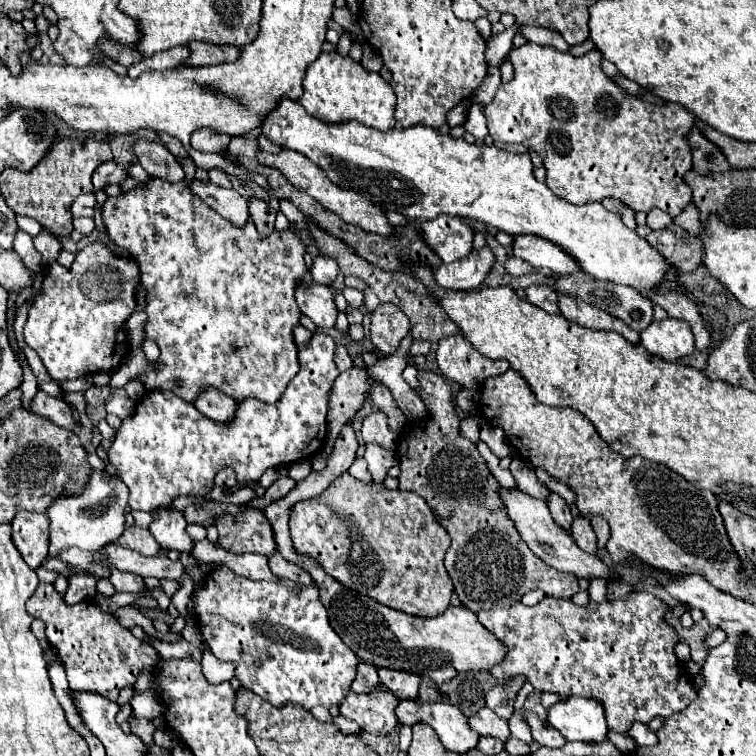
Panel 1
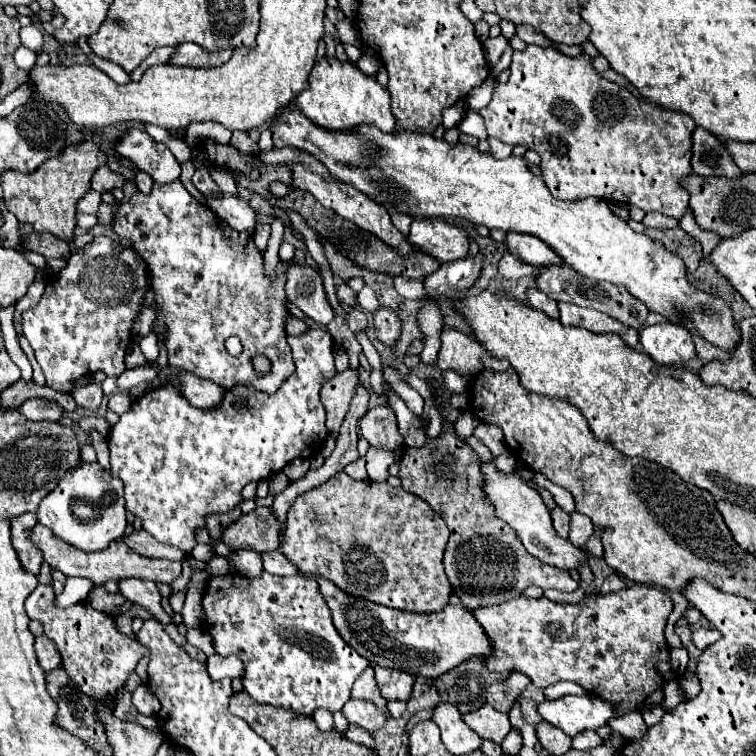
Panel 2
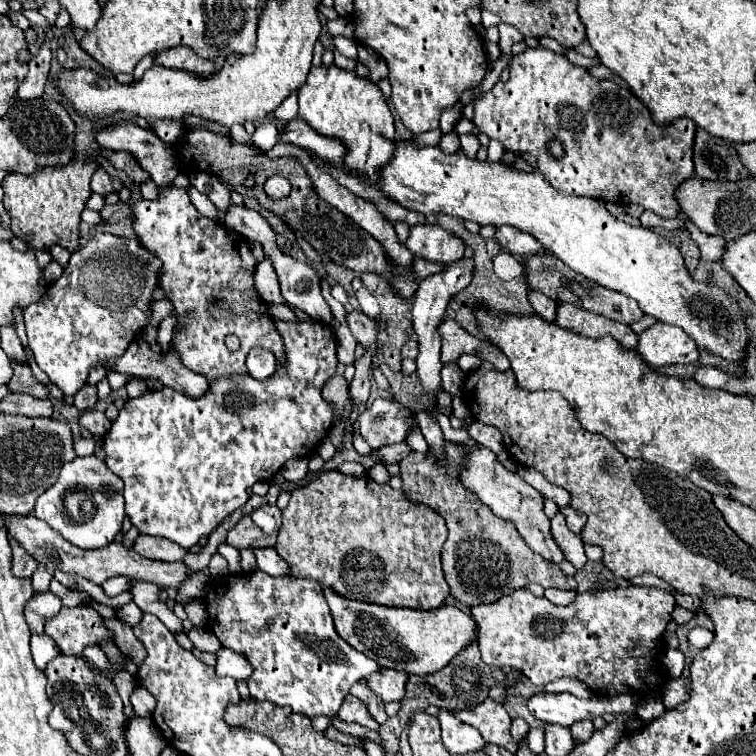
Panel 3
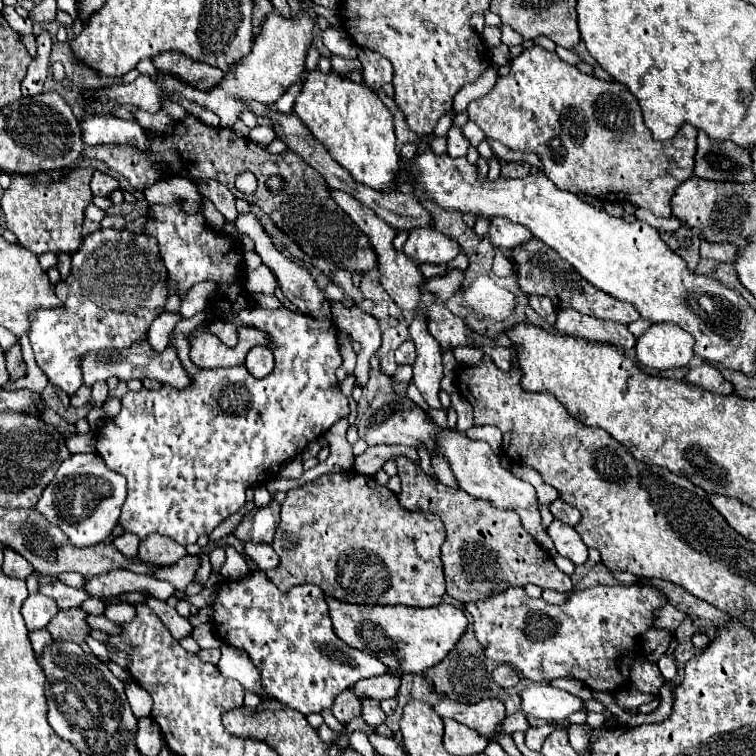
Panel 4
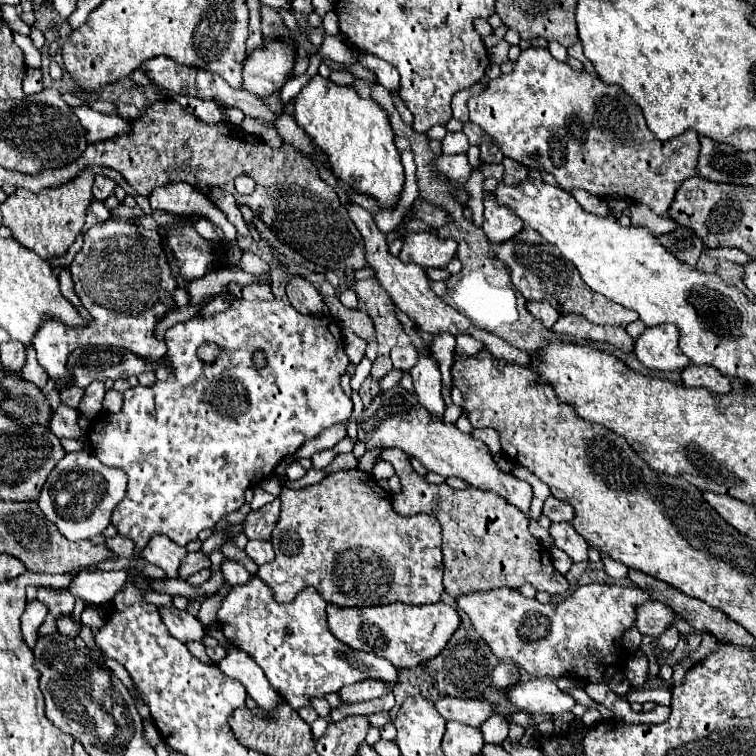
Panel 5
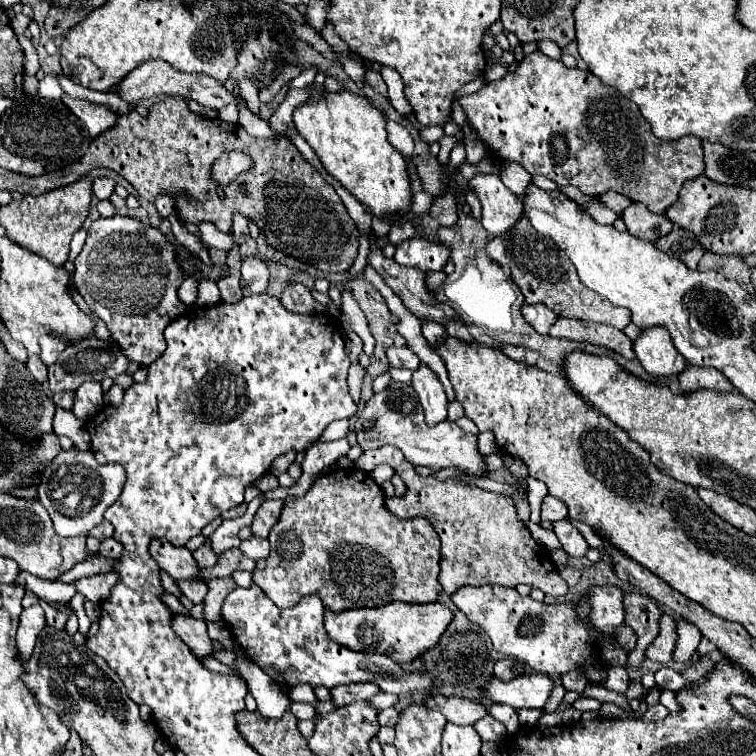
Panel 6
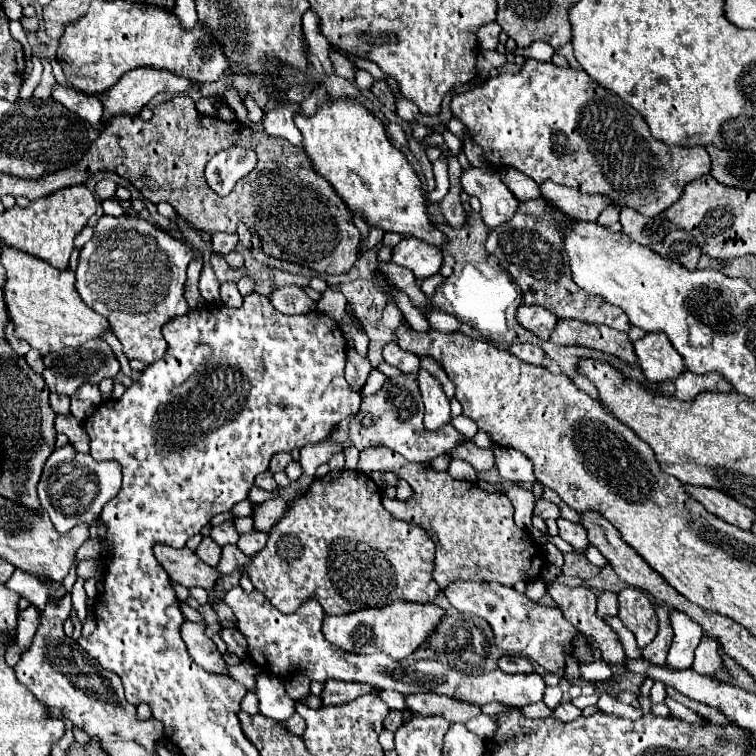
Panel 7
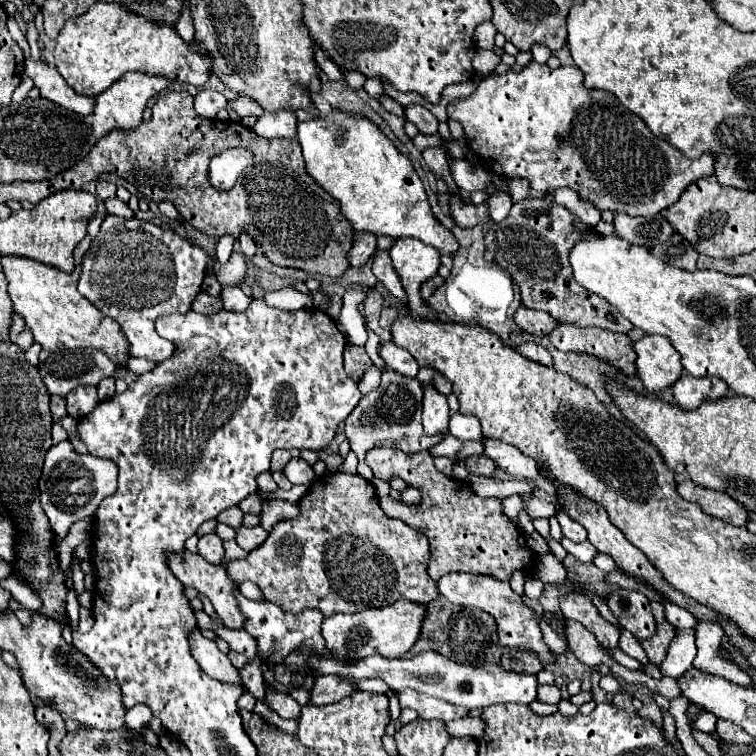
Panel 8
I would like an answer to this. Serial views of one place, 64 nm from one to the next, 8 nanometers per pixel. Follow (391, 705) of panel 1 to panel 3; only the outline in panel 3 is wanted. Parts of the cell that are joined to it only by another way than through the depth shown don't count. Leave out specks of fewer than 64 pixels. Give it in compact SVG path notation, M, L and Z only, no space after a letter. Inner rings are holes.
M346 696L346 700L342 702L342 708L338 710L338 716L346 722L356 722L356 724L362 724L370 730L378 728L378 722L370 716L368 706L362 700L354 698L354 696Z

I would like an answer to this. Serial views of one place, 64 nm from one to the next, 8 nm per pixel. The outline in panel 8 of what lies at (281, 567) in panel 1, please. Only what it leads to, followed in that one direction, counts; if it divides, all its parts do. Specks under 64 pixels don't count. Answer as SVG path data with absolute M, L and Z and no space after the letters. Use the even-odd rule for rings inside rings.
M242 526L242 528L236 530L236 542L246 552L256 550L266 538L268 538L268 532L264 528L260 528L260 526L254 526L254 528L244 528Z

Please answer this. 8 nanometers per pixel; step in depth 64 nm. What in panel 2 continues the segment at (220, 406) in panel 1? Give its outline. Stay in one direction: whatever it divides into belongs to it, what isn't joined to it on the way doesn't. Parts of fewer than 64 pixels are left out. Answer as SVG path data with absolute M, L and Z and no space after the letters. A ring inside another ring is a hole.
M184 376L180 392L200 410L216 410L224 400L224 388L218 388L218 384L210 380L198 380L196 376Z

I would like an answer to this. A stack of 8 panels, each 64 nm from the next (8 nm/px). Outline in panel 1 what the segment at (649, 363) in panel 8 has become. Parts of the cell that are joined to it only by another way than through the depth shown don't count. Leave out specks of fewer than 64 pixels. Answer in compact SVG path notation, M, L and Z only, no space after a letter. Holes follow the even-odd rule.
M676 318L654 320L640 334L640 344L650 354L656 354L670 362L680 360L694 352L694 336L690 324Z

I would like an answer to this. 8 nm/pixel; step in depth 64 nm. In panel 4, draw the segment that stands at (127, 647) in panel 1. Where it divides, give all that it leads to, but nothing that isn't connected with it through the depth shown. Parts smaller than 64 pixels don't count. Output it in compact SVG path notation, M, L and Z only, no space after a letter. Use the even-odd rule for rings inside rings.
M68 608L60 610L58 616L46 626L54 640L58 642L86 642L86 636L92 632L86 624L88 612L84 608Z

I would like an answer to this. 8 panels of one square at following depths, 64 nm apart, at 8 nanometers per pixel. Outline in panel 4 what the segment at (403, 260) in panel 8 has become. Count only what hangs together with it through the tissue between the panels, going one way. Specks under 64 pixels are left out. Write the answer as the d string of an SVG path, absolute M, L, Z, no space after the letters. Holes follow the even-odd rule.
M434 226L414 228L404 244L404 252L416 262L448 264L460 254L460 244L454 238L444 236Z

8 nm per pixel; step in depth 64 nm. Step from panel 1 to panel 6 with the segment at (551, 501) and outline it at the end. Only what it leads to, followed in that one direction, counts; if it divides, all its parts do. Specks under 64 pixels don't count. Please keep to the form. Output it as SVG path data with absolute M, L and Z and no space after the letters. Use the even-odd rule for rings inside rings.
M568 520L554 522L554 534L558 536L562 548L564 548L570 556L576 556L576 558L586 556L588 544L586 544L586 540L582 538L582 534L576 530L576 526L572 526Z

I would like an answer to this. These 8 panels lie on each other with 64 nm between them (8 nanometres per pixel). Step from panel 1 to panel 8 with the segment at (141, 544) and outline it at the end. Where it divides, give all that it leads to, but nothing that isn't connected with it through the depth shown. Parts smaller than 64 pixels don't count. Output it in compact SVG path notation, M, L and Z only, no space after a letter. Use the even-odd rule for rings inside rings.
M186 550L182 554L170 554L166 566L182 582L182 586L192 586L210 598L216 614L222 618L226 628L242 628L242 614L234 604L234 596L230 596L236 584L228 578L220 564L210 564L202 560L202 556Z

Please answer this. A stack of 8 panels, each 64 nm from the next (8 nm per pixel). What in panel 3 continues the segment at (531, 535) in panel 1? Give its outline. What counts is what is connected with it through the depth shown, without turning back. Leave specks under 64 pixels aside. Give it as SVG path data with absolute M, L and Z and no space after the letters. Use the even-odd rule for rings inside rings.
M480 446L476 450L470 450L470 448L464 448L464 450L468 452L468 464L464 464L464 468L462 468L462 482L466 484L466 488L472 490L498 518L512 522L532 552L540 554L548 562L562 564L566 560L566 556L550 532L550 518L546 516L546 512L542 508L540 492L534 490L528 482L524 482L518 474L508 472L496 460L496 454L490 452L488 448Z

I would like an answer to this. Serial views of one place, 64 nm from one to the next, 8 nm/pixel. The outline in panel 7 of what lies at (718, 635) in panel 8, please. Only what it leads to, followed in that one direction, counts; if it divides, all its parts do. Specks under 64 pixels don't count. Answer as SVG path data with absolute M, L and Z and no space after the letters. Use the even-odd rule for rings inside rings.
M704 636L700 646L696 648L696 658L692 668L702 674L712 674L722 668L722 660L718 656L718 642L710 636Z

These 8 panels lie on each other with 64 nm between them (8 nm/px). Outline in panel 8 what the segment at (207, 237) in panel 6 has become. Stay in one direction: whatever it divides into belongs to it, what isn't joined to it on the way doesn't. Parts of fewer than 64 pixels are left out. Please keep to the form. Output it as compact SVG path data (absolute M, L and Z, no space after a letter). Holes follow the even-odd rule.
M222 236L222 238L218 238L218 242L216 242L216 258L218 258L220 264L226 264L226 260L230 258L234 242L236 242L234 236Z

